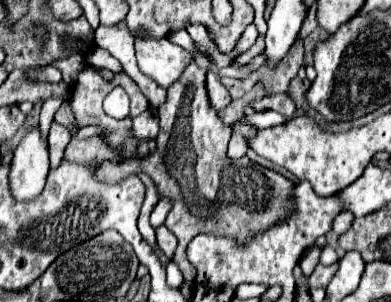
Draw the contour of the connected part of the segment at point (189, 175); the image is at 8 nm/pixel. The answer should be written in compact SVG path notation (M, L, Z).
M190 64L184 70L184 74L180 76L180 80L176 80L170 86L168 100L158 108L160 132L156 138L158 150L154 154L146 156L144 160L126 160L120 164L102 162L94 172L94 178L102 180L102 184L118 184L118 180L124 180L126 176L146 174L152 178L160 198L172 200L172 210L166 216L166 228L172 234L176 234L176 238L180 242L172 260L180 268L184 280L188 280L188 282L192 282L192 264L186 260L184 248L194 236L198 236L198 234L224 236L224 238L234 238L238 246L246 246L246 244L250 244L250 240L256 234L264 232L266 228L272 228L276 222L282 222L294 210L294 196L292 196L294 182L290 182L282 174L262 168L258 164L234 164L228 158L226 150L228 150L228 140L230 140L230 128L228 128L228 124L224 124L218 118L218 114L210 106L210 102L206 98L204 80L206 80L206 70L198 68L196 64Z

